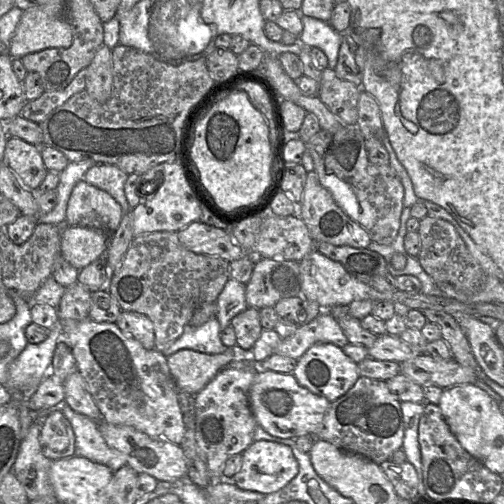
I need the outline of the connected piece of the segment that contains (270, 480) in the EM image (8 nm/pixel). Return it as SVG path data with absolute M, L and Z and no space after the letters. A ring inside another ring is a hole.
M254 441L243 453L238 472L232 477L243 490L265 495L279 491L294 479L299 464L290 446L267 441Z

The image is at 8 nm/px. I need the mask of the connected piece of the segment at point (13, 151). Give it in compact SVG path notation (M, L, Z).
M10 136L5 148L5 162L25 187L38 191L48 171L42 160L40 146Z

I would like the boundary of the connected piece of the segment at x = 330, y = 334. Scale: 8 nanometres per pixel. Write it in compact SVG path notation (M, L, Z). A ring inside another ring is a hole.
M322 311L310 323L298 326L293 335L281 339L275 354L298 360L317 343L331 343L341 349L349 343L341 327L328 311Z

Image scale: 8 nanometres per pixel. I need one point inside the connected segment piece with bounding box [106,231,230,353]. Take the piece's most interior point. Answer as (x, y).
(158, 277)

